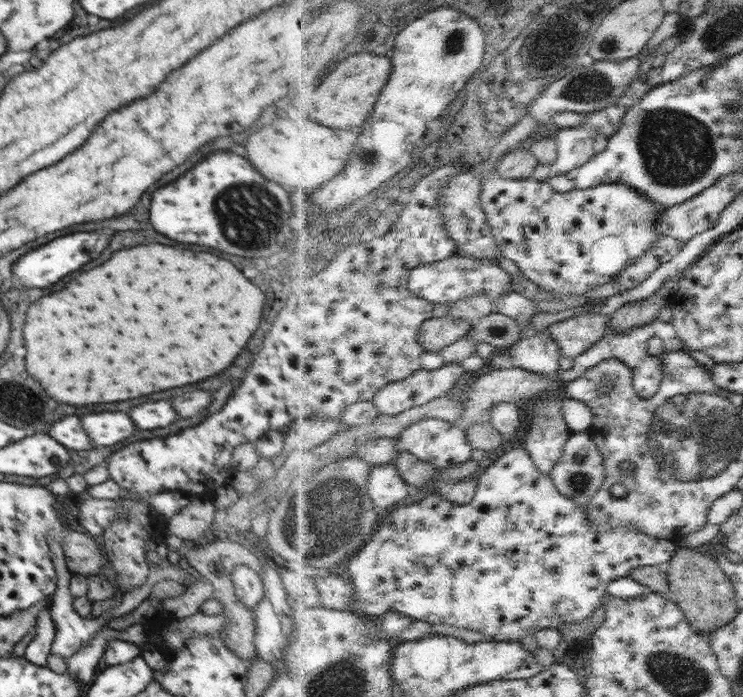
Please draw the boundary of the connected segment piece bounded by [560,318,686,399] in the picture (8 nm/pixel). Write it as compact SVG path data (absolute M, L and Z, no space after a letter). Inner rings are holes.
M658 318L648 325L636 327L628 332L610 330L596 346L593 346L590 350L587 350L576 358L574 366L571 369L561 371L560 378L572 382L584 376L590 368L594 368L610 358L620 358L626 361L632 367L632 371L634 371L634 388L637 389L637 393L645 399L654 398L664 382L664 375L666 374L664 372L664 357L666 357L666 353L683 350L685 347L686 344L680 338L677 326L673 321L671 320L668 323ZM654 337L662 338L664 341L664 352L658 356L654 356L648 352L648 342L650 342L650 338Z

